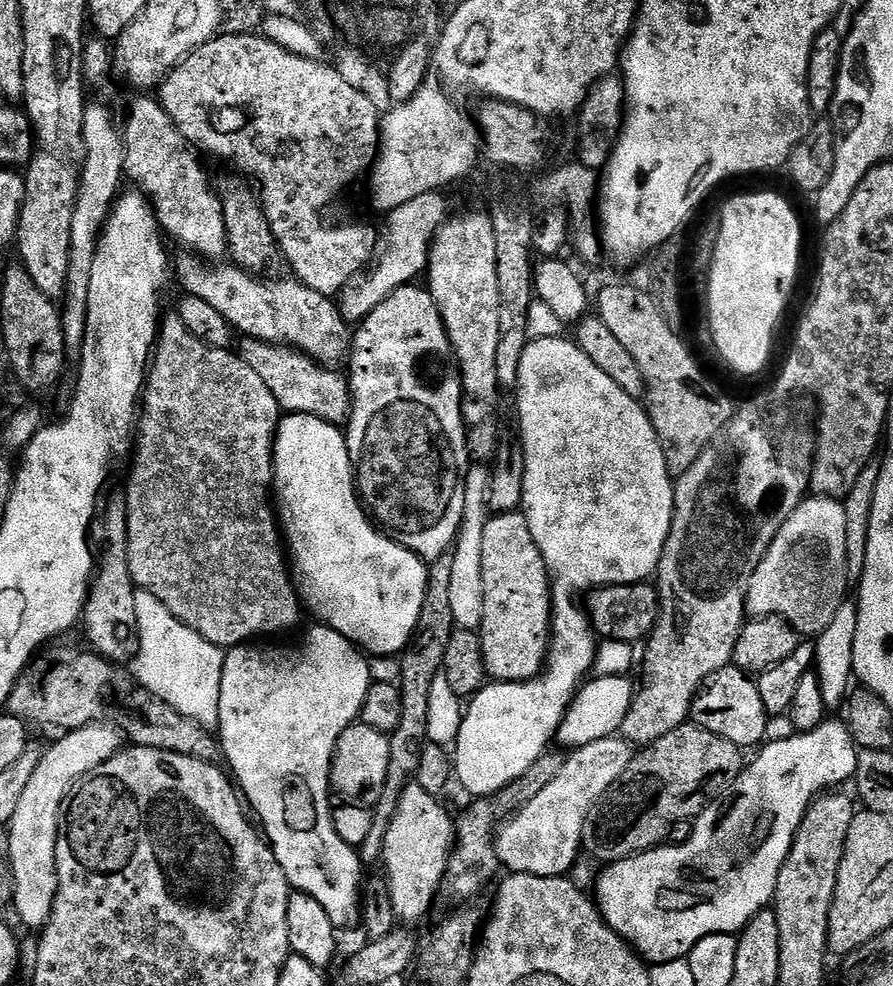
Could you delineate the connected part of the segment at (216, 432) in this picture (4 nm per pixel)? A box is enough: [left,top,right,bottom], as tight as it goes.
[122,315,302,650]

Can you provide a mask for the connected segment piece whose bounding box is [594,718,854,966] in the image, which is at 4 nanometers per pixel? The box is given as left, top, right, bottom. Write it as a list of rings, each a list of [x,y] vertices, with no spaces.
[[[825,719],[823,724],[818,725],[812,732],[796,732],[785,740],[776,740],[773,744],[765,743],[763,747],[755,753],[756,757],[751,757],[750,763],[744,771],[696,817],[693,826],[693,833],[684,844],[671,844],[652,848],[649,852],[637,852],[635,856],[628,856],[624,860],[617,860],[609,863],[604,873],[597,875],[594,880],[594,903],[599,909],[600,915],[613,928],[618,935],[632,947],[632,951],[637,956],[643,958],[649,965],[669,964],[672,960],[683,960],[694,950],[694,946],[702,938],[713,936],[714,934],[739,934],[749,922],[756,917],[759,912],[765,911],[773,903],[776,887],[778,886],[778,874],[788,857],[790,846],[796,837],[798,826],[806,814],[806,810],[817,796],[835,789],[844,780],[844,771],[849,771],[850,757],[854,748],[850,743],[848,726],[843,719]]]

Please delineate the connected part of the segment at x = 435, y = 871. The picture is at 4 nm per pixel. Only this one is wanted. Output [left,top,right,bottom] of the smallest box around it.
[383,782,456,921]

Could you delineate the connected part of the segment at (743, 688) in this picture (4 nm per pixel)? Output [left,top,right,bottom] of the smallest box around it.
[690,666,770,750]

